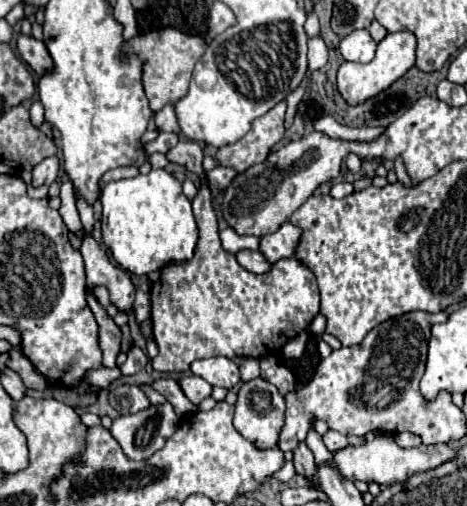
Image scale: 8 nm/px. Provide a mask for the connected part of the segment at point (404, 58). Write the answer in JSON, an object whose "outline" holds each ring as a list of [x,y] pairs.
{"outline":[[[409,30],[393,32],[387,34],[379,44],[375,58],[367,64],[357,64],[357,62],[348,62],[341,65],[337,71],[337,90],[343,94],[343,98],[349,104],[361,104],[367,98],[377,96],[385,88],[389,88],[397,78],[401,78],[413,64],[415,64],[415,50],[417,50],[417,38]]]}

